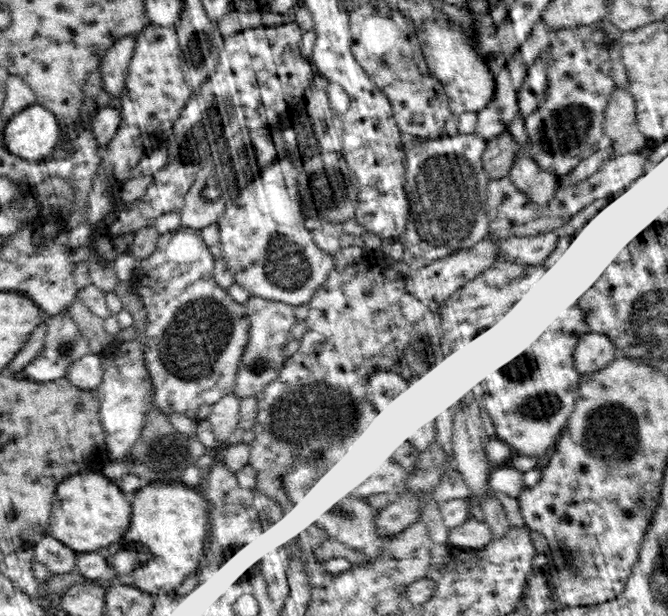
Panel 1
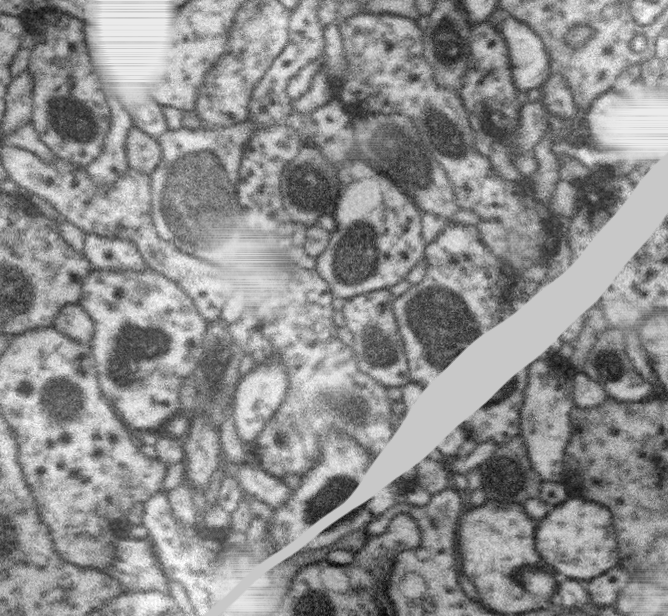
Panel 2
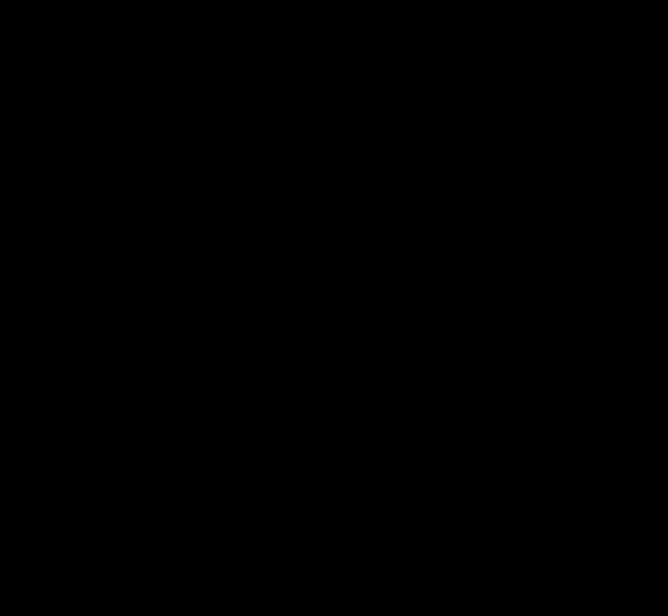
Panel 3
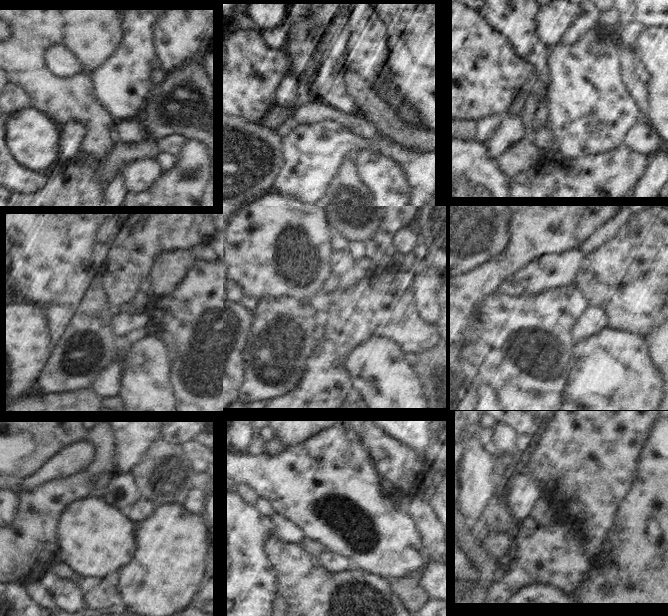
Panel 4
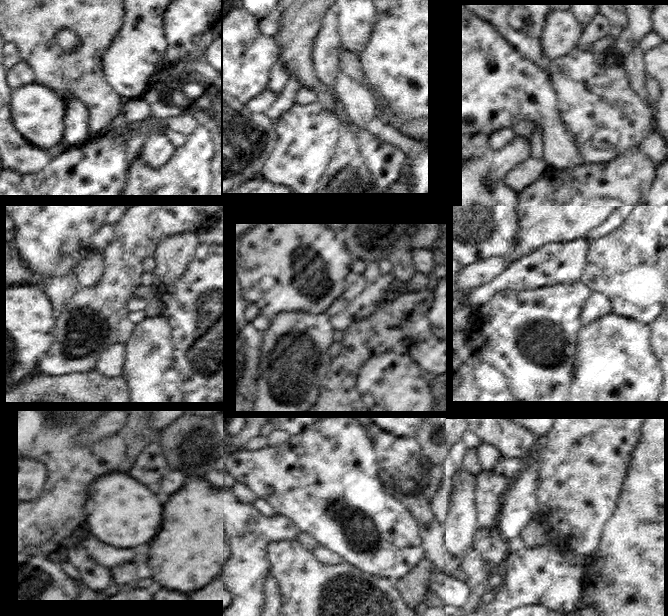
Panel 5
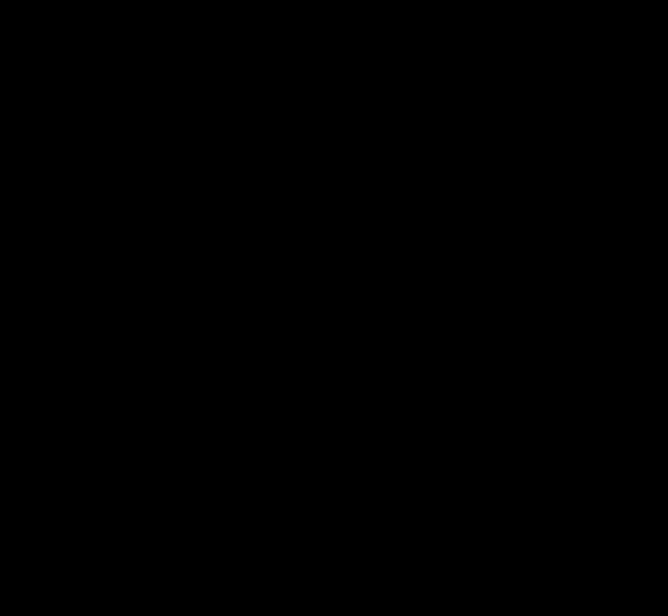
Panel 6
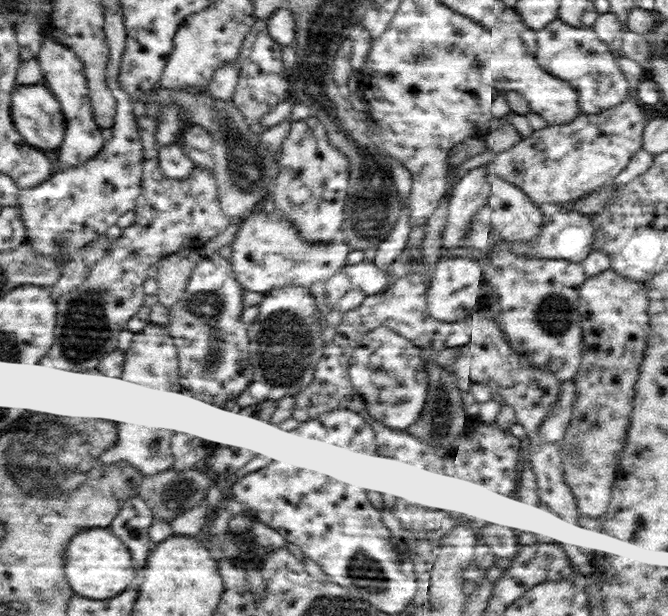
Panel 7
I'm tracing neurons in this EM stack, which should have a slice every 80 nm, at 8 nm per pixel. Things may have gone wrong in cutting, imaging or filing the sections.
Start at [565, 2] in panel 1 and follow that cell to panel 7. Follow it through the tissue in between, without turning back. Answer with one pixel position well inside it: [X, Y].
[538, 6]

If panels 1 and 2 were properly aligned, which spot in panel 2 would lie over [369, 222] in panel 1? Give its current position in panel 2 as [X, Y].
[277, 220]

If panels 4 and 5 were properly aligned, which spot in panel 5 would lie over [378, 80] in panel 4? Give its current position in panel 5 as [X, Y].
[371, 63]

